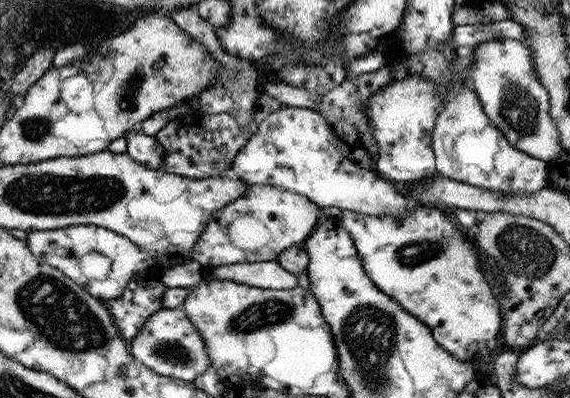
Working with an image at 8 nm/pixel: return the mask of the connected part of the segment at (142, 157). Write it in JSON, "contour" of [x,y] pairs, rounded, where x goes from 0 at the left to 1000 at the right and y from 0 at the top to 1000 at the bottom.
{"contour":[[[240,322],[221,329],[216,347],[221,352],[221,384],[242,410],[265,427],[282,427],[281,362],[268,342],[253,339]]]}

